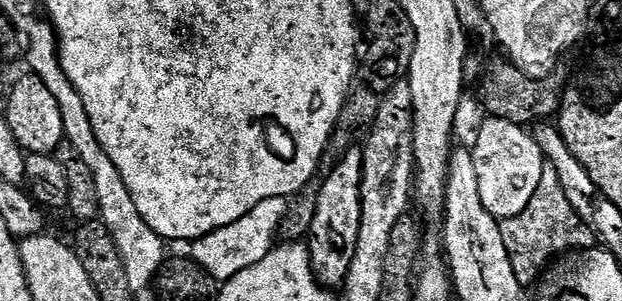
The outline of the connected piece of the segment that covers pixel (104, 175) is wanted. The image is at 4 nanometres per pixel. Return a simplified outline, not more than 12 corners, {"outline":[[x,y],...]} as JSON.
{"outline":[[40,18],[22,33],[29,71],[60,104],[65,139],[85,155],[97,204],[126,261],[146,282],[167,261],[106,152]]}

